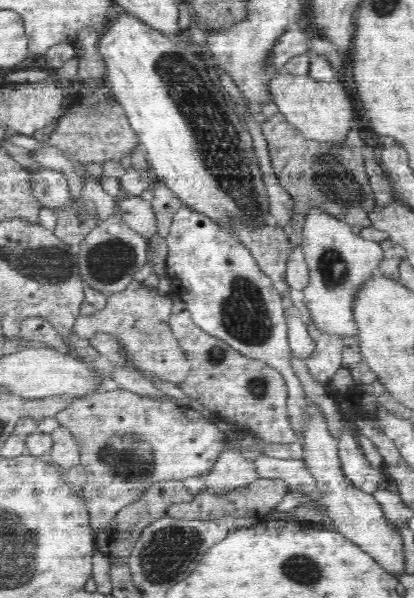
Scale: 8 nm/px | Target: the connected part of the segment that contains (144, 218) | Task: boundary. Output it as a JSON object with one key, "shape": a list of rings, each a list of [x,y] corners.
{"shape":[[[124,197],[118,200],[116,211],[134,232],[146,240],[157,233],[156,215],[150,201],[144,201],[141,197]]]}

